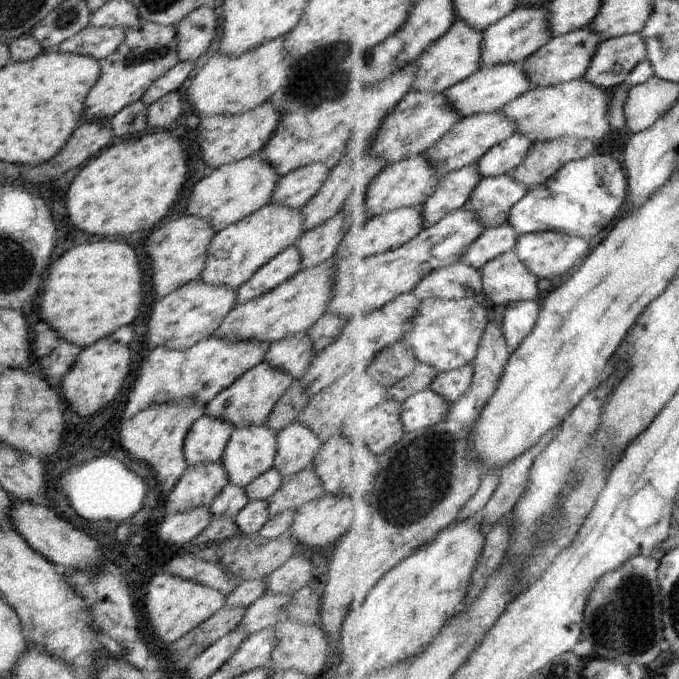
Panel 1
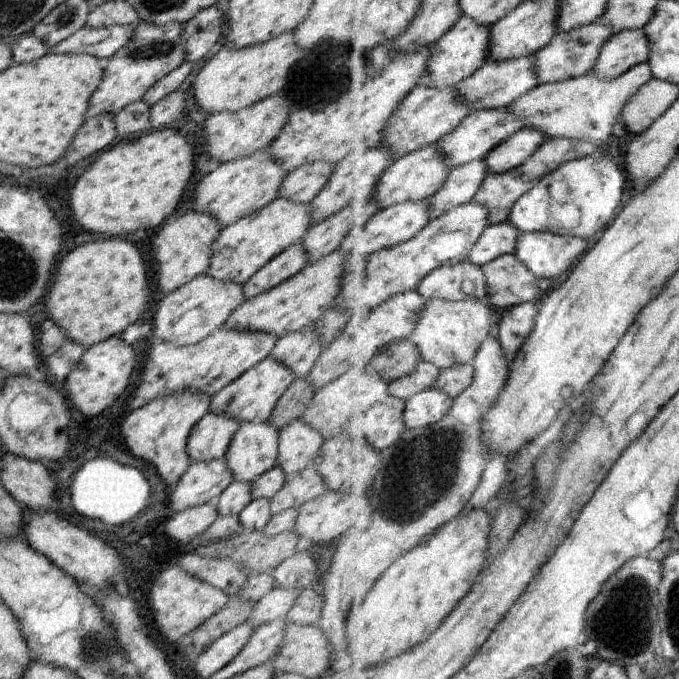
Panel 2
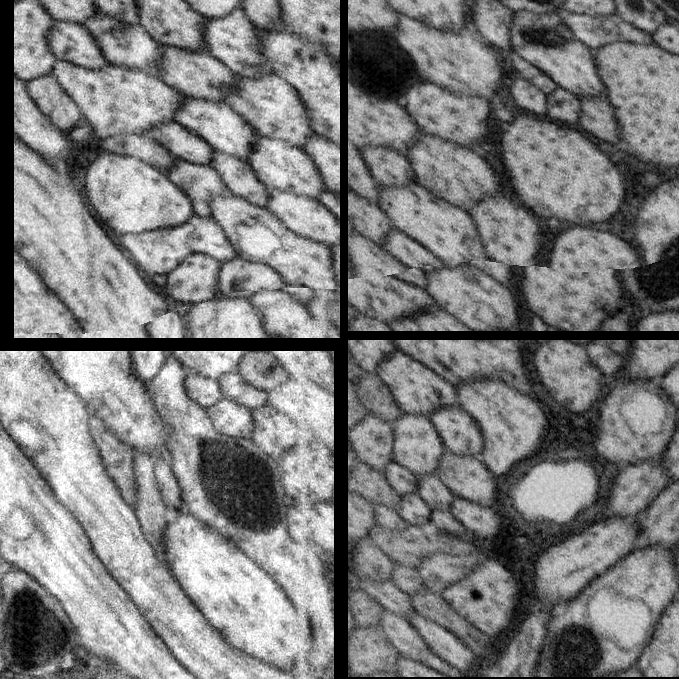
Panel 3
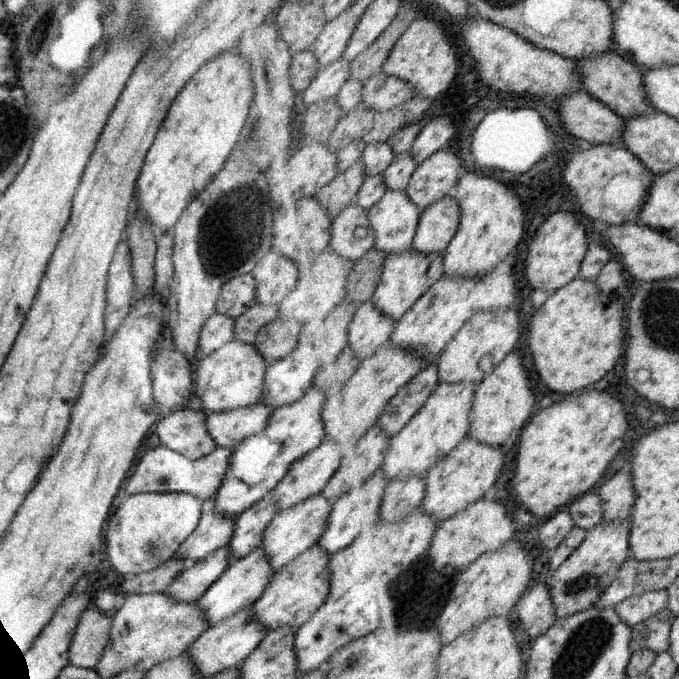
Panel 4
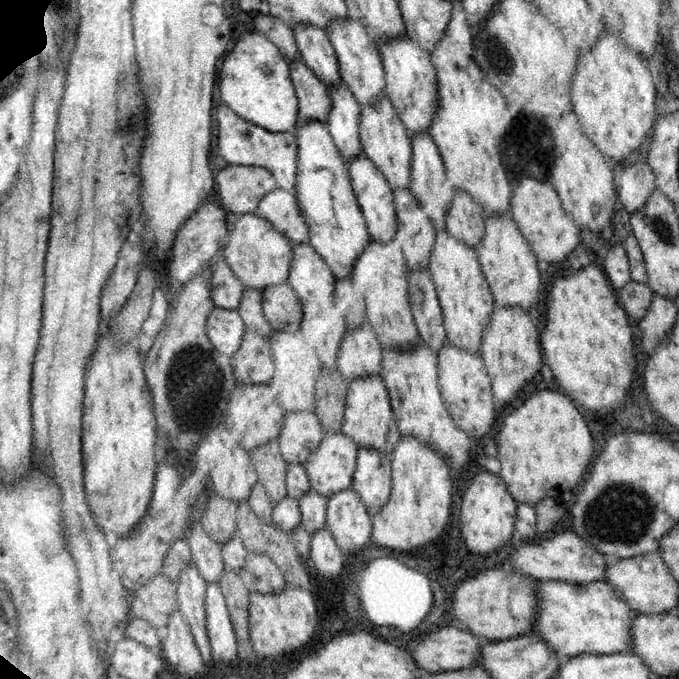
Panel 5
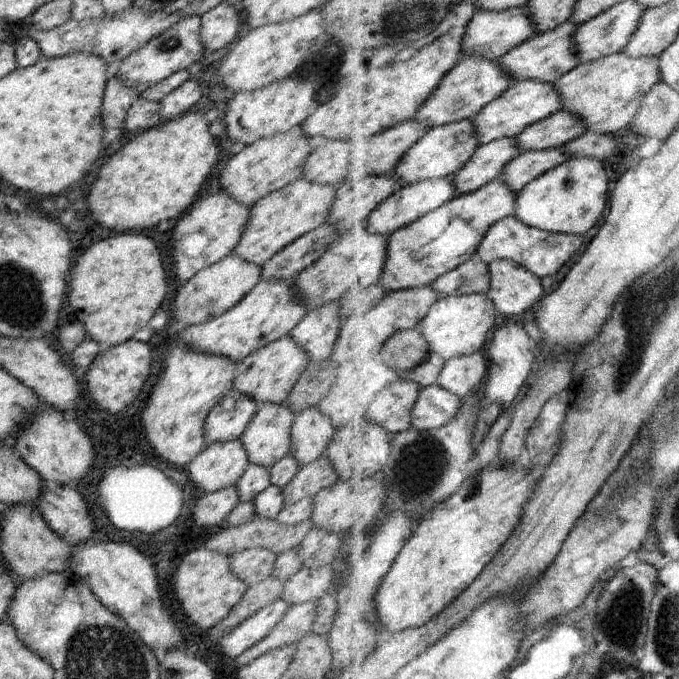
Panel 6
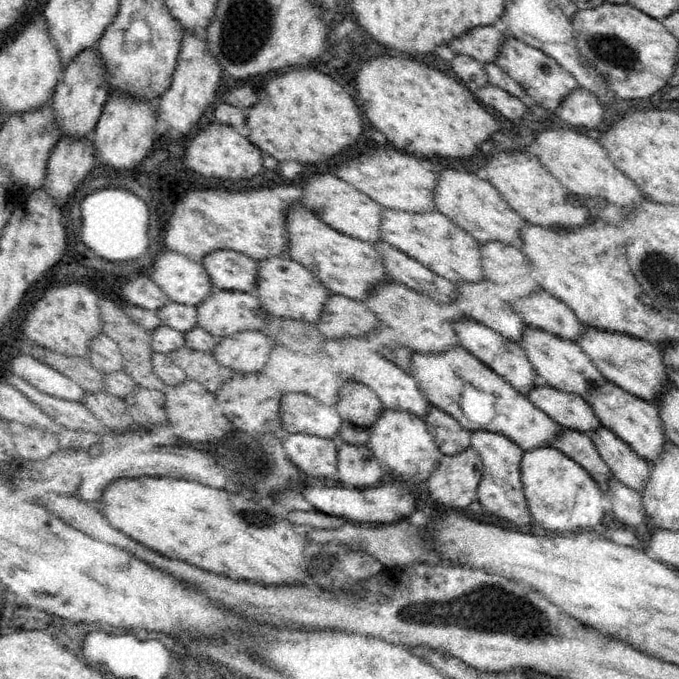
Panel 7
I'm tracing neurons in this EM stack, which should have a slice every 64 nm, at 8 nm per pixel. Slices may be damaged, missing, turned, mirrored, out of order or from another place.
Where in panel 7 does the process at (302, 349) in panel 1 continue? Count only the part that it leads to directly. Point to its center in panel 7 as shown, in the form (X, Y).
(340, 318)

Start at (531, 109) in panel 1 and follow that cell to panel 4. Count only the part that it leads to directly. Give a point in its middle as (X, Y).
(148, 628)

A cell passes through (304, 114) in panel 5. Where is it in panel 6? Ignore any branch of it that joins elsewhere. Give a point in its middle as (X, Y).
(531, 165)

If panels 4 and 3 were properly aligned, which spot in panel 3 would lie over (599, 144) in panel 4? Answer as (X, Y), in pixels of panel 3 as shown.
(631, 468)

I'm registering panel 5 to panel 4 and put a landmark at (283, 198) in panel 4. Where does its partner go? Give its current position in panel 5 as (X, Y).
(223, 439)

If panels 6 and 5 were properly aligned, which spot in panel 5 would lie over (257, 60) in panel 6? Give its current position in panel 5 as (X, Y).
(583, 181)

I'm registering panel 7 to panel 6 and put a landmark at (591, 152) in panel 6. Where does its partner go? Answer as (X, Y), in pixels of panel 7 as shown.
(611, 497)

